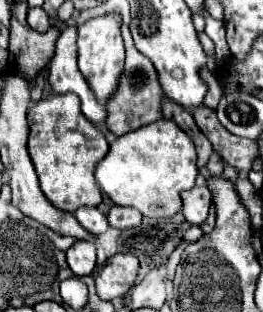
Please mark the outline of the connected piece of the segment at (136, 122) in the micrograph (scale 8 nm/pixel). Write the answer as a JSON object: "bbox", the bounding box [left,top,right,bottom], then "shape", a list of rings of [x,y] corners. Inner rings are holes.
{"bbox":[107,24,165,136],"shape":[[[121,24],[121,34],[125,40],[125,48],[127,48],[125,70],[121,76],[121,90],[117,90],[117,98],[113,98],[113,102],[107,102],[107,128],[117,136],[123,136],[131,130],[137,130],[149,122],[159,120],[161,118],[161,100],[165,98],[165,94],[157,82],[153,64],[149,62],[149,58],[145,58],[141,52],[137,52],[137,48],[133,46],[129,28],[125,24]]]}

